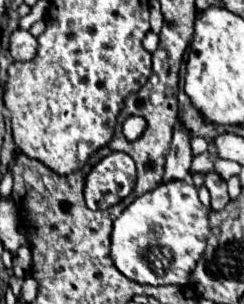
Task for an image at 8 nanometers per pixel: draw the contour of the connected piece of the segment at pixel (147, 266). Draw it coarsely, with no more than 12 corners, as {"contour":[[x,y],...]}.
{"contour":[[179,180],[113,222],[111,258],[139,284],[185,286],[209,208]]}

